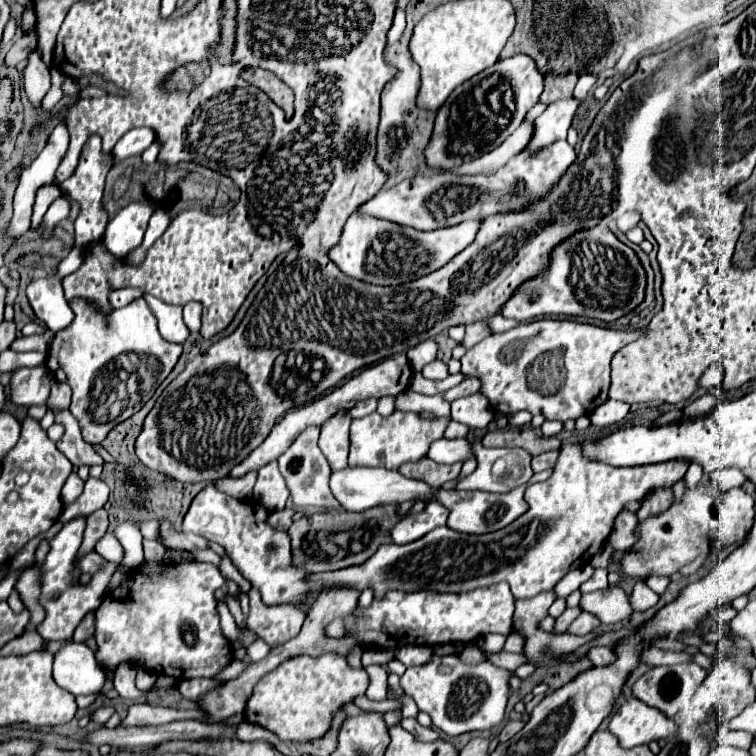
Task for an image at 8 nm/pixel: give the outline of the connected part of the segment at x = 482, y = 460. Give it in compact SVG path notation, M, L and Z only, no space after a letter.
M479 440L473 442L477 470L463 478L457 488L483 492L511 492L527 484L533 476L531 454L521 448L485 448Z

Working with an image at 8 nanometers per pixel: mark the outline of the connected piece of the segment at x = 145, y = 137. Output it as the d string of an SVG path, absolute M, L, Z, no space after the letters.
M147 127L134 128L127 132L113 149L114 162L119 163L124 159L141 155L155 140L152 129Z

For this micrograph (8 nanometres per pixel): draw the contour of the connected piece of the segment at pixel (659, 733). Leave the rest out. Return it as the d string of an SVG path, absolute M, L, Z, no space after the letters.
M629 698L611 716L609 730L619 738L621 746L633 748L677 734L677 724L671 718L665 718L659 710L653 710L653 706L645 706L645 702L637 698Z

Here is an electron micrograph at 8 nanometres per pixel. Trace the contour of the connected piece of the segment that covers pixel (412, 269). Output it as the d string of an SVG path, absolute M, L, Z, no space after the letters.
M353 214L343 226L341 242L329 250L329 258L343 274L355 280L381 286L397 286L445 266L455 254L473 242L477 230L479 222L461 222L457 226L439 228L433 232L419 232L415 228L399 226L387 220Z

